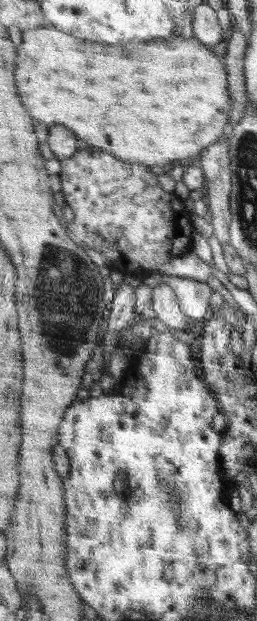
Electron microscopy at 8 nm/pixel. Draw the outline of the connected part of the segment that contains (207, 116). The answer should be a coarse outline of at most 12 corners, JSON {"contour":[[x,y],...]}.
{"contour":[[23,31],[17,88],[125,161],[224,139],[228,62],[197,37]]}

